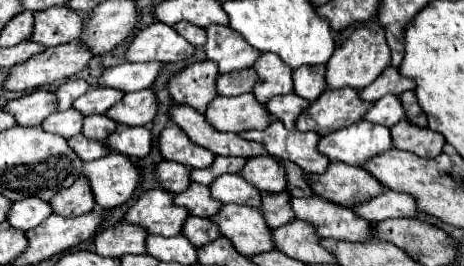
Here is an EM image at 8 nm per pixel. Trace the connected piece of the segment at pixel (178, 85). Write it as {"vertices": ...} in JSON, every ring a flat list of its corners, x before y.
{"vertices":[[213,61,193,63,185,67,181,73,171,77,169,91,177,105,189,105,199,113,205,113,207,105,217,97,215,81,219,77,219,69,215,69]]}

